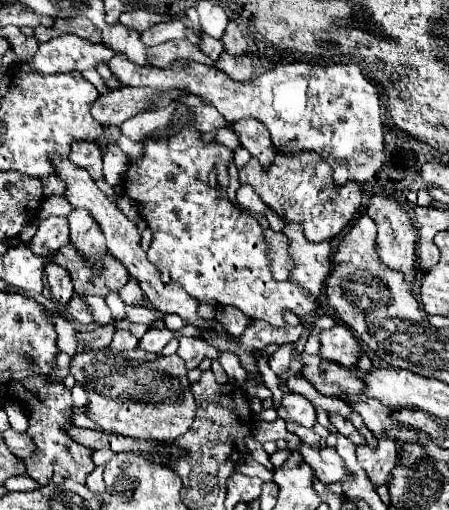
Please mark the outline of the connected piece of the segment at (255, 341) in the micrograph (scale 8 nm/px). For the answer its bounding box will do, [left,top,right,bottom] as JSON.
[216,321,288,375]

